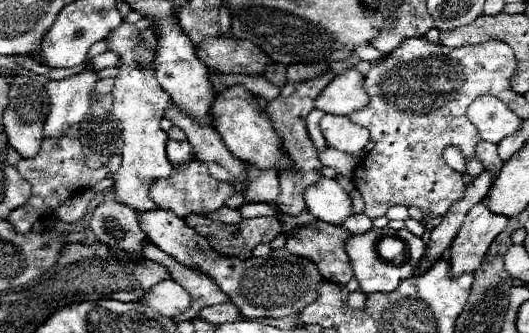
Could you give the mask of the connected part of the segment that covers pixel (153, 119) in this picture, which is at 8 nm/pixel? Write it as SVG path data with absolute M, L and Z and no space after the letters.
M121 23L107 39L109 49L119 53L121 57L119 75L115 79L115 89L113 89L113 113L123 123L123 139L125 139L125 147L121 153L123 163L115 173L113 195L115 195L115 201L127 207L133 207L135 211L151 211L151 209L157 209L157 205L149 197L151 183L155 183L157 179L171 177L171 163L165 155L165 143L169 137L159 125L171 97L157 83L155 71L151 67L147 69L137 67L133 57L133 47L141 39L143 37L131 23Z

